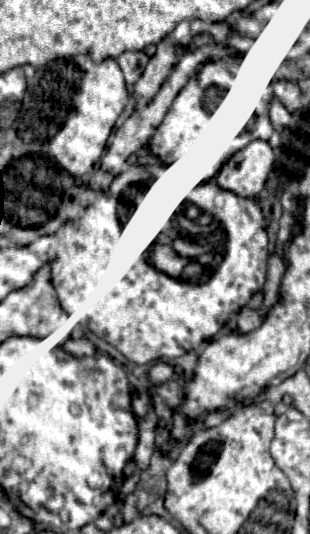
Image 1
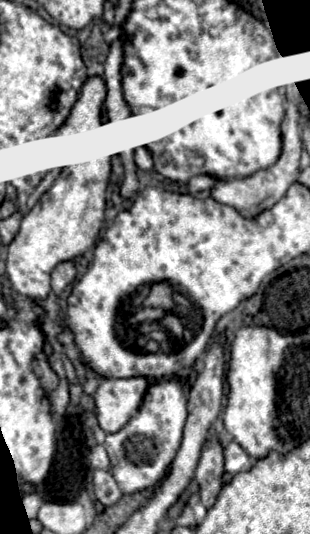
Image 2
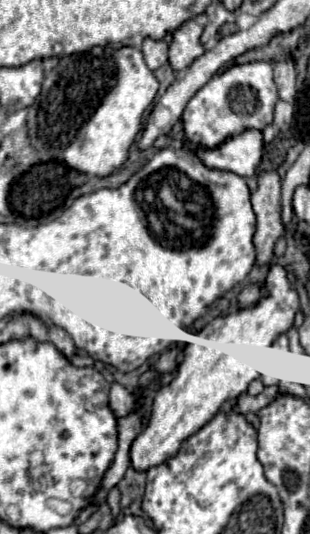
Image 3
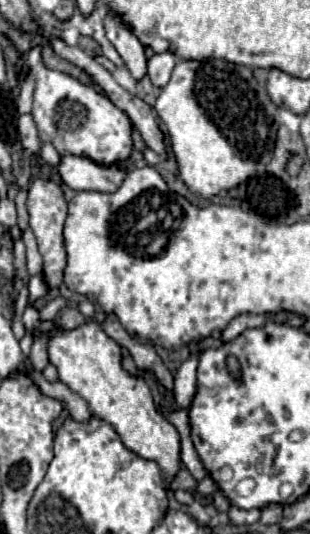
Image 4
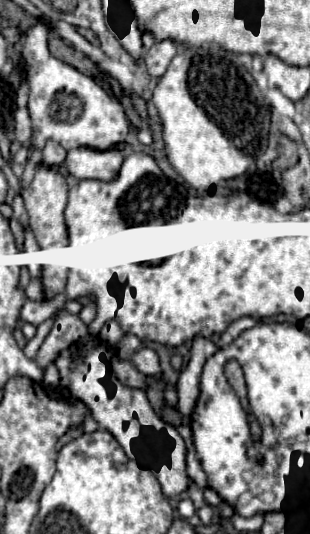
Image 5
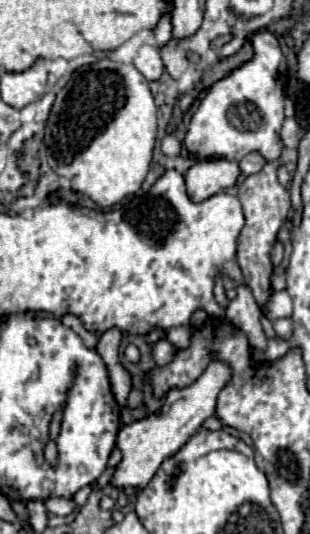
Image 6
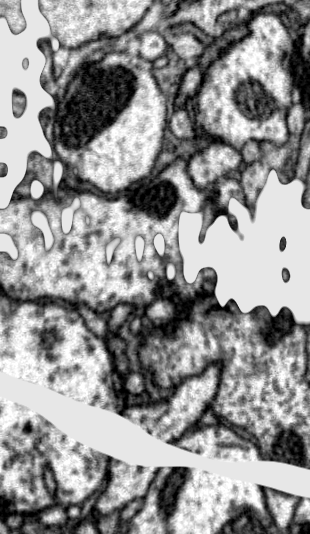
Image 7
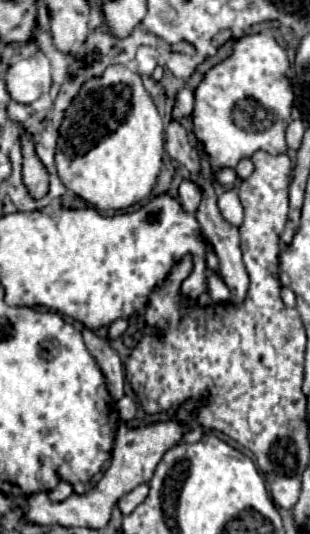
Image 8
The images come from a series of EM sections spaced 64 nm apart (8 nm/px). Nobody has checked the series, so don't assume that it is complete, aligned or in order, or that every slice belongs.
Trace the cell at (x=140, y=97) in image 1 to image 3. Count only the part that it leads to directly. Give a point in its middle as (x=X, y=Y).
(x=186, y=47)

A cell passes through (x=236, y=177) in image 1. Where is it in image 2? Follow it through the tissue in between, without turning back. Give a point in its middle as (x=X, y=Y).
(x=115, y=399)

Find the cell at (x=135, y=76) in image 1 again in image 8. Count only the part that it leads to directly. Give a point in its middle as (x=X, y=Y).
(x=148, y=60)

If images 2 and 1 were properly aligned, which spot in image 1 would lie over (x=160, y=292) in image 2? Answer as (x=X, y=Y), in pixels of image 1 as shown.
(x=168, y=261)

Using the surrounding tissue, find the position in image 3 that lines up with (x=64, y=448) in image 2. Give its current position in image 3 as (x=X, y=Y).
(x=308, y=131)

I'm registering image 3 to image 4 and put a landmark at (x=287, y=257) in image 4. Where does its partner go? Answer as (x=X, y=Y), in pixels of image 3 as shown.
(x=24, y=253)

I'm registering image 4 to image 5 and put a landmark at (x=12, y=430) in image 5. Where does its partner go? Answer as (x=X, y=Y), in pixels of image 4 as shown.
(x=11, y=418)

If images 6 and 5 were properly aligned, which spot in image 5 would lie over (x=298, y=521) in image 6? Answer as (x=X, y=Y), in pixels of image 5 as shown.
(x=13, y=533)

